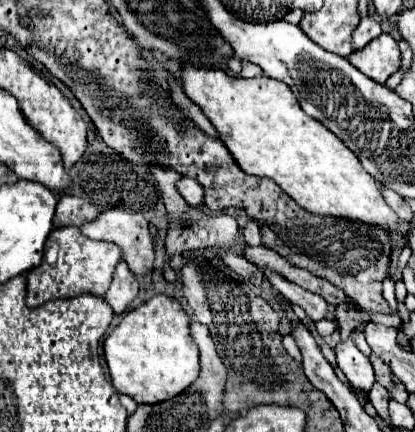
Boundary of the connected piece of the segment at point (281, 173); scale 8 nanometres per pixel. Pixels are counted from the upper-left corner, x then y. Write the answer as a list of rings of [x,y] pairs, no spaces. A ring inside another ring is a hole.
[[[187,62],[181,64],[181,82],[187,98],[195,102],[211,120],[219,134],[219,140],[227,146],[227,150],[245,174],[271,178],[307,212],[315,212],[321,216],[343,216],[347,220],[363,220],[367,224],[379,224],[389,232],[397,226],[397,214],[383,200],[379,184],[373,180],[371,174],[363,170],[359,158],[349,152],[343,142],[335,140],[335,136],[331,136],[331,130],[327,130],[319,120],[307,116],[295,100],[293,92],[287,90],[283,82],[267,76],[235,78],[219,68],[197,68]]]

